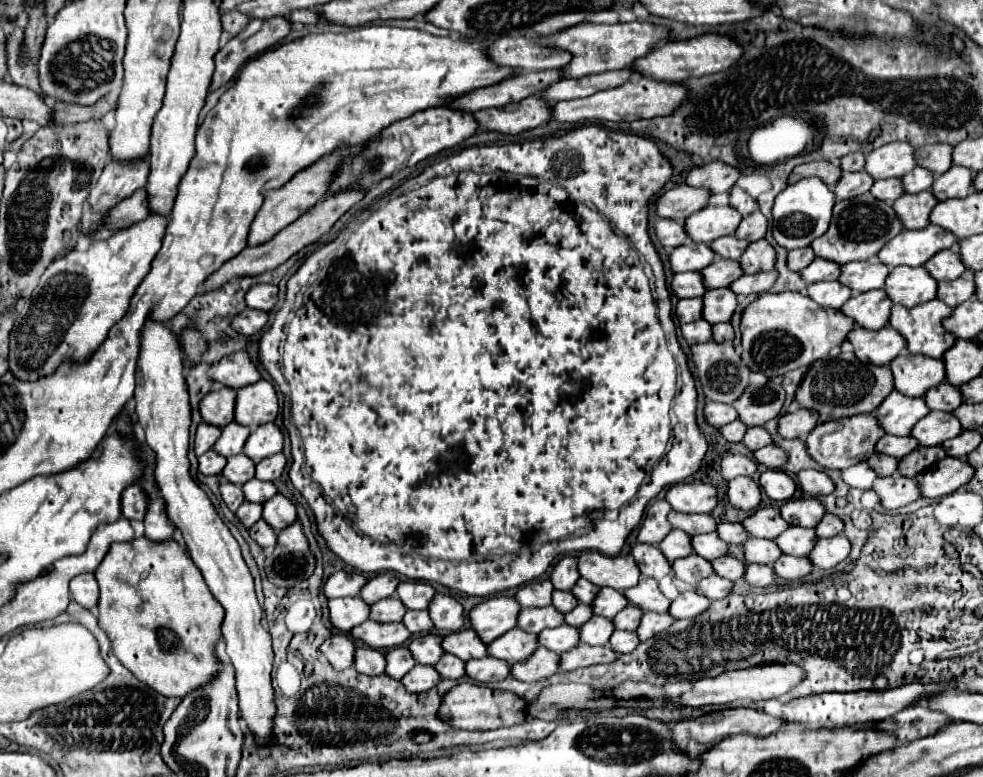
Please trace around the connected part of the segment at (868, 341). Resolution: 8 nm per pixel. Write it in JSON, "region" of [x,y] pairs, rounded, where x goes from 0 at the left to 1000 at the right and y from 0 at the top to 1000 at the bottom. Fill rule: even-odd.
{"region":[[[905,418],[893,426],[881,426],[879,421],[869,421],[863,429],[863,439],[869,444],[869,454],[875,465],[889,470],[903,470],[918,452],[922,452],[922,436],[914,431]]]}

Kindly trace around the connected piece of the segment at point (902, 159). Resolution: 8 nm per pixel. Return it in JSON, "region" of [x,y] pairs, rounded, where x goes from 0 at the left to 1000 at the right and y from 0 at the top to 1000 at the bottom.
{"region":[[[920,181],[897,187],[895,192],[889,192],[881,202],[881,215],[879,218],[889,230],[918,228],[932,215],[930,197],[932,197],[932,192],[926,189],[926,184],[920,184]]]}

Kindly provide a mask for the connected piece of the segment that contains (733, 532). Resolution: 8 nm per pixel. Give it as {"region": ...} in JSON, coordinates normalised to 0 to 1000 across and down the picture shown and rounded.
{"region":[[[730,673],[728,686],[741,699],[741,701],[757,701],[763,689],[759,689],[759,681],[755,673]]]}

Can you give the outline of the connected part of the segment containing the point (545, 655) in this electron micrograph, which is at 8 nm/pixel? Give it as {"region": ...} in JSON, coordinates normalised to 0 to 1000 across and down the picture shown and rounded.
{"region":[[[547,833],[543,843],[521,856],[521,871],[525,871],[527,876],[535,876],[535,879],[557,874],[568,864],[568,846],[570,846],[568,840],[555,833]]]}

